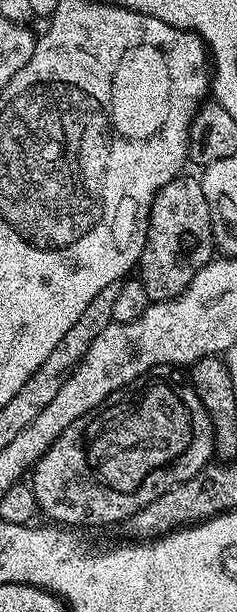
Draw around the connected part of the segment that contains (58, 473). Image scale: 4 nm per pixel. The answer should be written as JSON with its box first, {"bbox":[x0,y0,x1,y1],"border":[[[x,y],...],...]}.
{"bbox":[29,394,215,528],"border":[[[183,394],[183,398],[187,398],[187,406],[191,406],[191,414],[195,414],[195,446],[191,446],[191,450],[187,450],[187,454],[179,458],[179,466],[171,466],[171,470],[159,470],[159,474],[151,474],[151,478],[147,478],[147,486],[143,486],[139,494],[131,494],[131,498],[123,498],[123,494],[111,494],[111,490],[99,490],[99,486],[95,486],[95,478],[91,478],[91,474],[87,474],[87,466],[83,466],[83,454],[75,450],[75,446],[79,446],[79,426],[69,424],[69,428],[65,428],[65,432],[57,436],[49,452],[41,456],[35,469],[30,471],[29,485],[36,496],[38,509],[43,514],[47,513],[52,518],[48,518],[52,523],[66,524],[71,528],[107,526],[110,522],[123,524],[128,518],[141,512],[141,508],[153,504],[153,500],[177,488],[177,484],[193,480],[193,476],[197,476],[197,472],[204,470],[212,461],[215,454],[215,429],[211,426],[205,408],[191,402],[191,394]]]}

